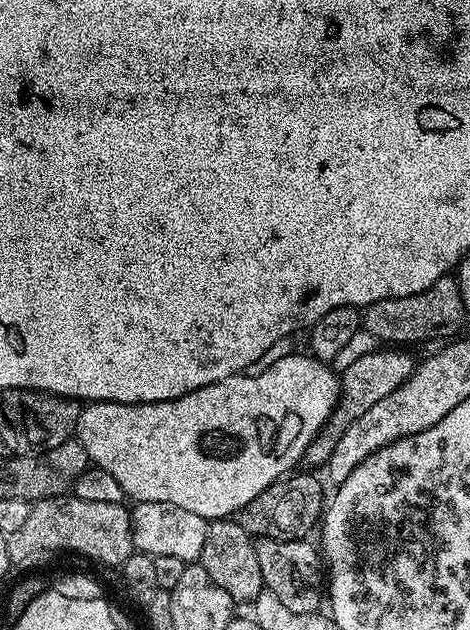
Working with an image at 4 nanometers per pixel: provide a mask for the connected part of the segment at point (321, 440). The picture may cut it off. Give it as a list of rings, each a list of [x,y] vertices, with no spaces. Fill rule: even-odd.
[[[377,347],[370,354],[361,356],[340,373],[342,394],[338,396],[338,406],[334,408],[334,414],[326,422],[321,433],[306,449],[305,464],[325,466],[340,435],[344,435],[348,426],[356,419],[360,419],[360,415],[364,415],[364,411],[368,411],[368,407],[380,403],[380,399],[384,399],[384,395],[390,395],[392,391],[396,391],[396,387],[400,387],[400,383],[404,383],[413,375],[416,357],[406,352],[410,351],[402,347]]]

